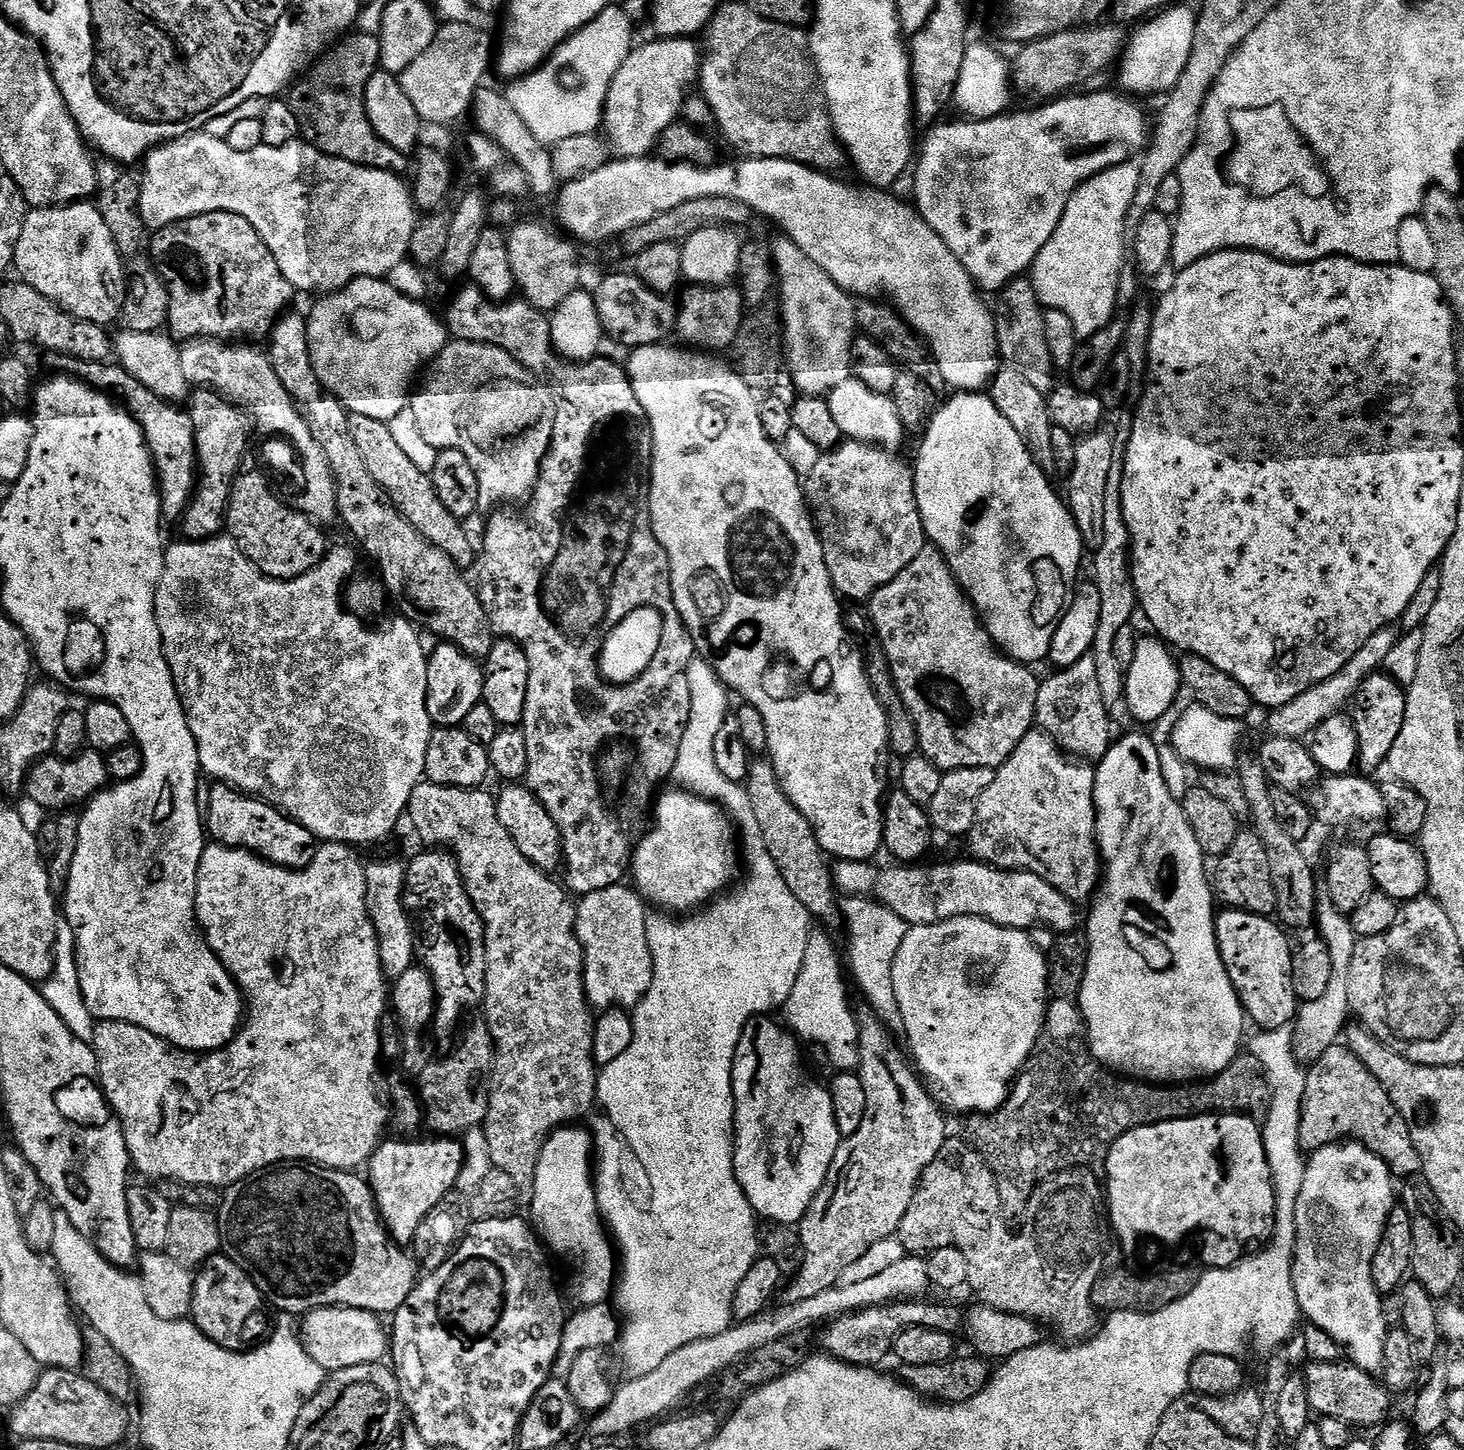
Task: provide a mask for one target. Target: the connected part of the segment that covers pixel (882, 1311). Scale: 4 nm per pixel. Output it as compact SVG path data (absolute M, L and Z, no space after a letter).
M905 1298L899 1302L891 1304L879 1304L873 1308L864 1308L860 1312L847 1312L844 1316L838 1316L827 1325L828 1328L821 1334L820 1340L824 1343L823 1351L835 1360L844 1360L848 1364L857 1366L880 1366L887 1356L893 1355L896 1347L896 1339L898 1334L902 1334L902 1330L913 1328L914 1326L926 1326L934 1330L942 1330L943 1332L952 1332L955 1324L959 1322L960 1316L952 1308L947 1308L944 1304L927 1304L924 1298Z

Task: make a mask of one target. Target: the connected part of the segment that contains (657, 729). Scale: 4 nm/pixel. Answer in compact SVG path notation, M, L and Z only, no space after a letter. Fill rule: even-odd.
M467 286L452 300L452 305L448 308L446 315L446 327L449 337L452 340L465 340L475 344L493 344L495 348L500 348L504 352L509 352L515 358L517 364L522 364L528 371L532 371L535 376L543 378L554 389L556 399L556 417L552 423L552 445L548 447L548 452L540 464L540 476L536 480L536 487L532 489L528 508L528 524L520 520L516 510L496 510L491 513L492 518L488 522L488 529L484 532L484 549L479 549L478 564L480 560L480 584L478 580L478 591L480 601L488 615L488 621L493 633L497 637L506 640L516 640L526 650L526 658L530 658L530 686L526 690L526 714L522 725L526 738L526 751L529 758L528 773L526 775L526 787L533 792L546 806L550 818L560 831L562 846L564 847L563 867L568 868L563 883L569 893L582 898L586 894L594 894L594 890L606 890L606 886L614 886L621 883L629 875L629 864L634 851L634 836L632 840L631 826L638 826L642 822L644 812L649 811L651 800L654 793L661 787L660 780L667 776L671 777L676 770L678 762L679 747L682 746L683 735L686 730L686 722L690 718L690 686L686 682L686 670L689 664L697 657L696 643L689 628L682 622L680 613L673 602L672 579L669 576L668 555L664 547L658 542L658 538L652 529L652 519L650 518L650 506L648 505L648 482L650 479L650 465L652 463L652 434L648 431L648 418L645 416L638 398L634 394L632 379L628 377L625 367L620 363L616 364L612 360L602 358L603 356L593 357L586 361L567 360L556 352L552 345L552 321L545 313L542 313L532 304L523 298L509 298L497 303L491 300L481 288ZM638 607L654 607L663 615L662 638L660 638L660 648L656 652L650 666L641 674L639 679L632 680L628 684L617 684L613 686L608 683L600 673L599 658L600 650L607 638L613 625L626 618L628 612L632 612ZM615 736L625 736L628 740L633 740L636 744L636 768L640 771L640 777L636 780L636 785L632 788L634 800L630 804L631 810L626 812L611 812L608 804L604 801L604 792L600 789L600 772L598 767L598 756L596 751L603 746L607 740L612 740Z

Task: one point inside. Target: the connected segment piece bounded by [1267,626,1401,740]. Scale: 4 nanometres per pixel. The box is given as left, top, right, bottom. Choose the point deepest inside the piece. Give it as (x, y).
(1297, 719)

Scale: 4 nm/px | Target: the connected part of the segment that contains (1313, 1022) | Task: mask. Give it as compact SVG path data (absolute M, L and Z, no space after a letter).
M1324 902L1319 905L1314 924L1317 929L1320 927L1319 937L1329 947L1330 959L1332 959L1332 977L1330 977L1330 984L1328 984L1321 998L1305 1002L1297 1009L1296 1018L1292 1024L1295 1056L1306 1066L1310 1066L1332 1044L1337 1043L1349 1023L1351 1015L1349 970L1358 939L1356 932L1353 930L1351 919L1337 908L1333 908L1331 903Z

